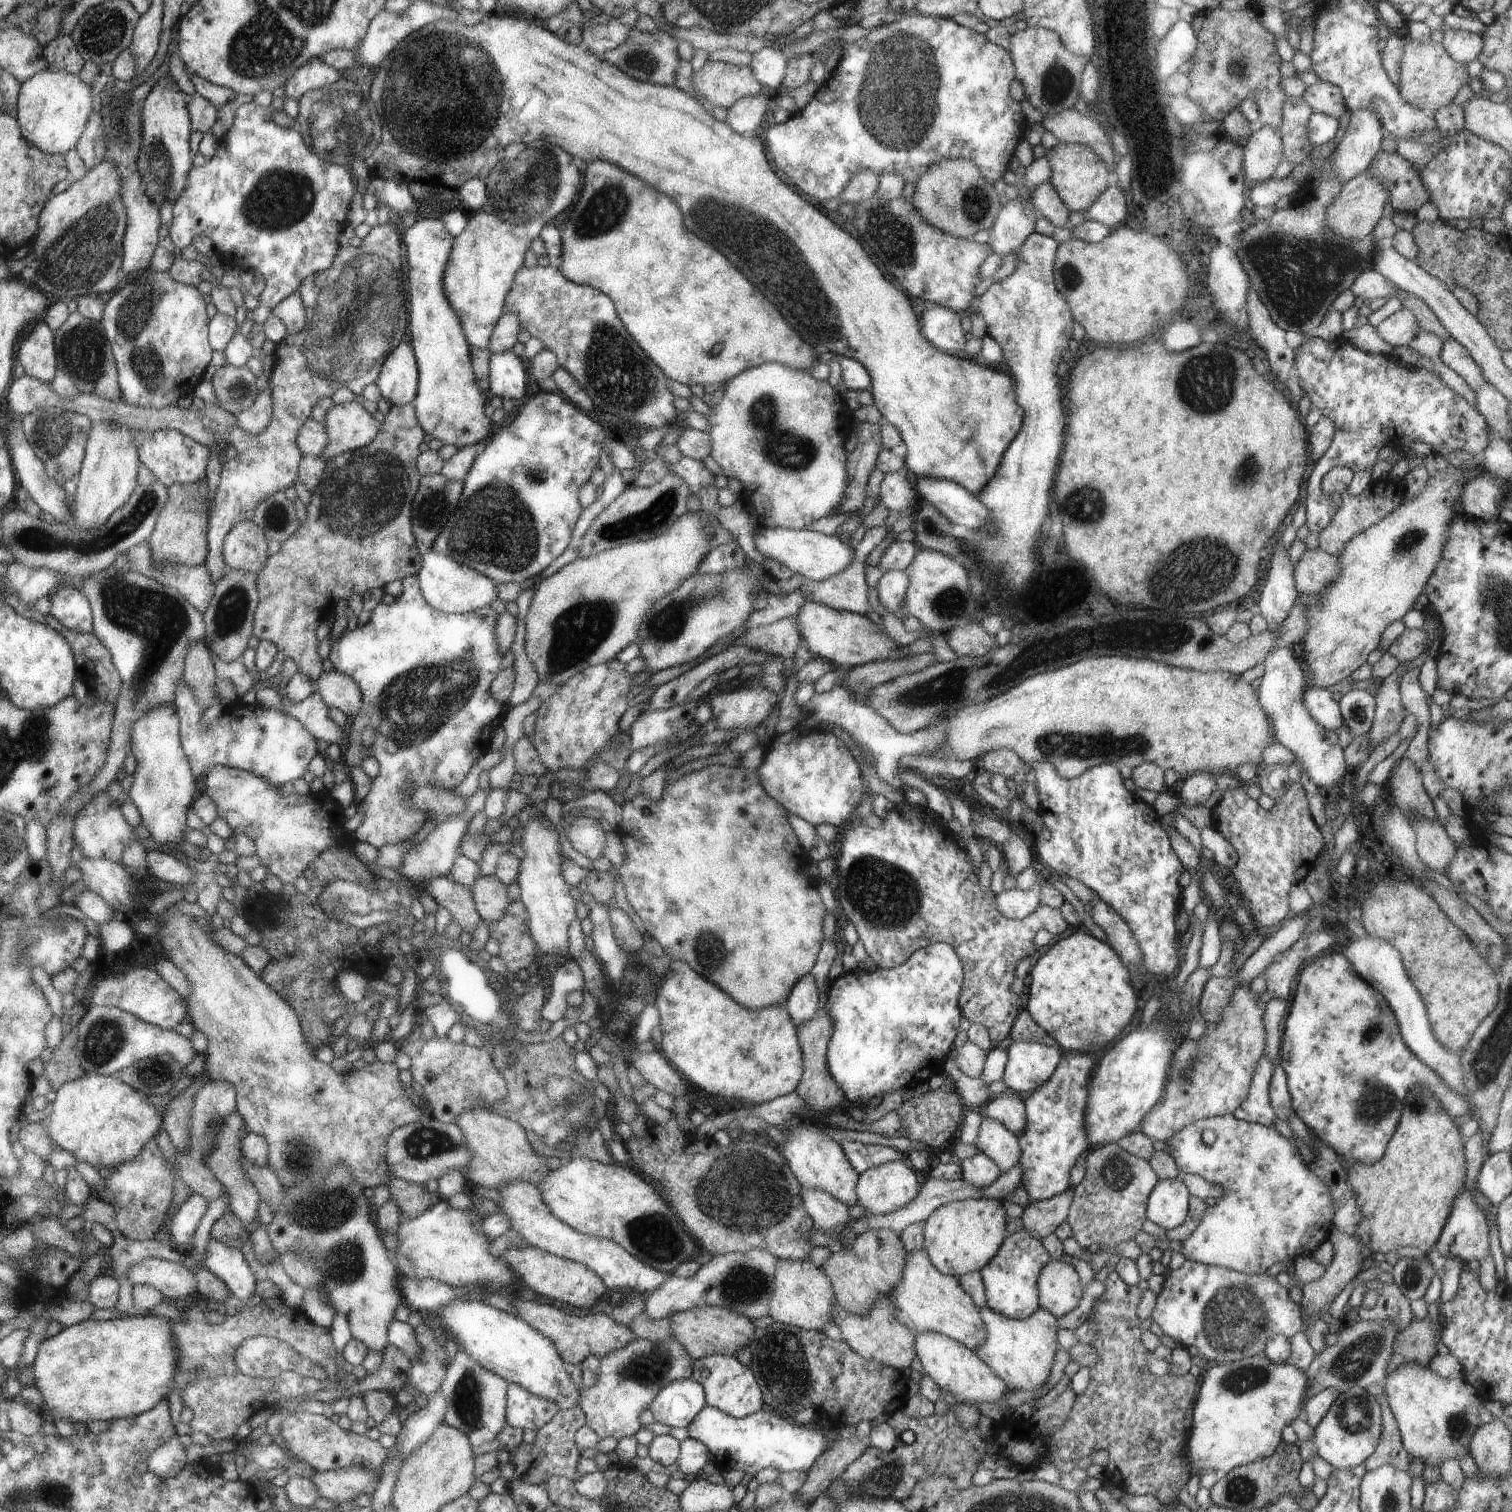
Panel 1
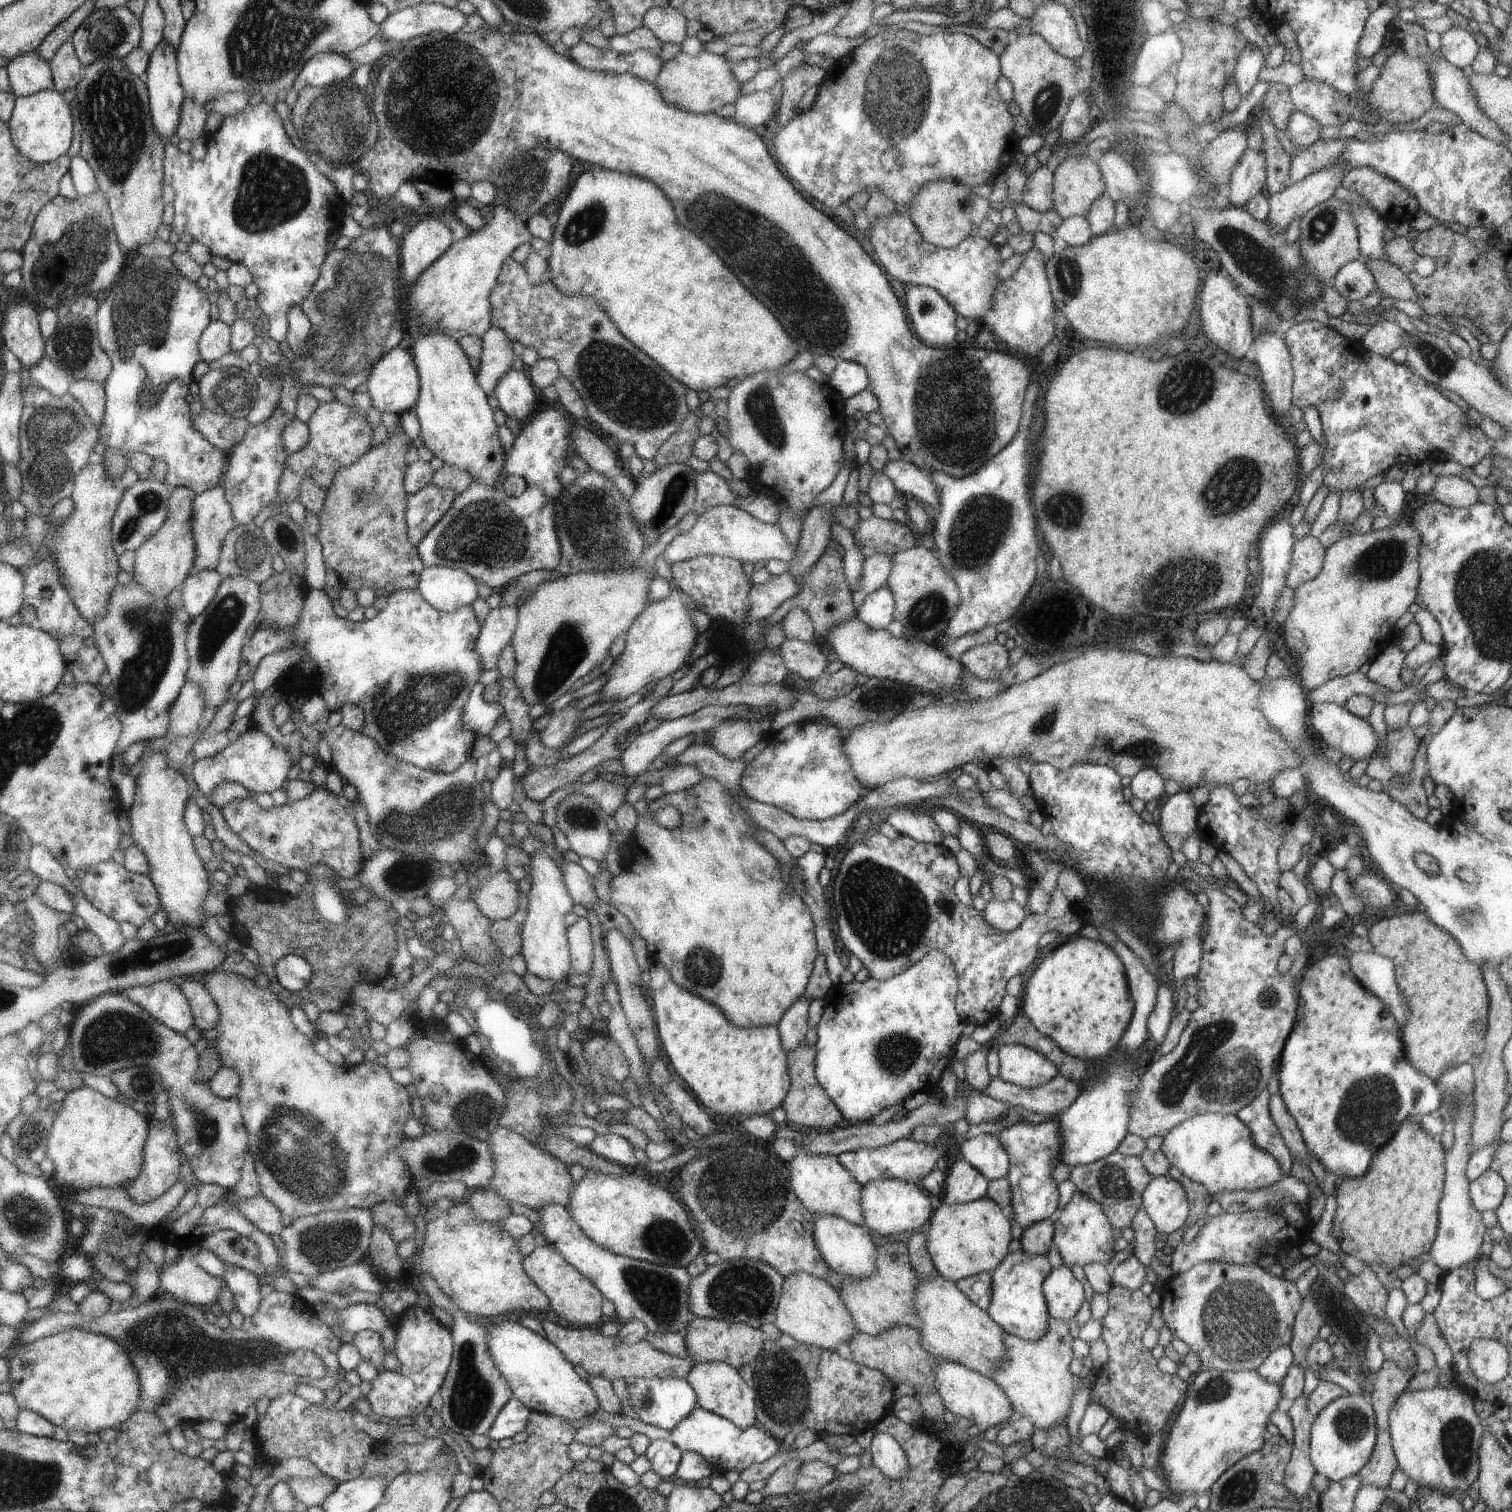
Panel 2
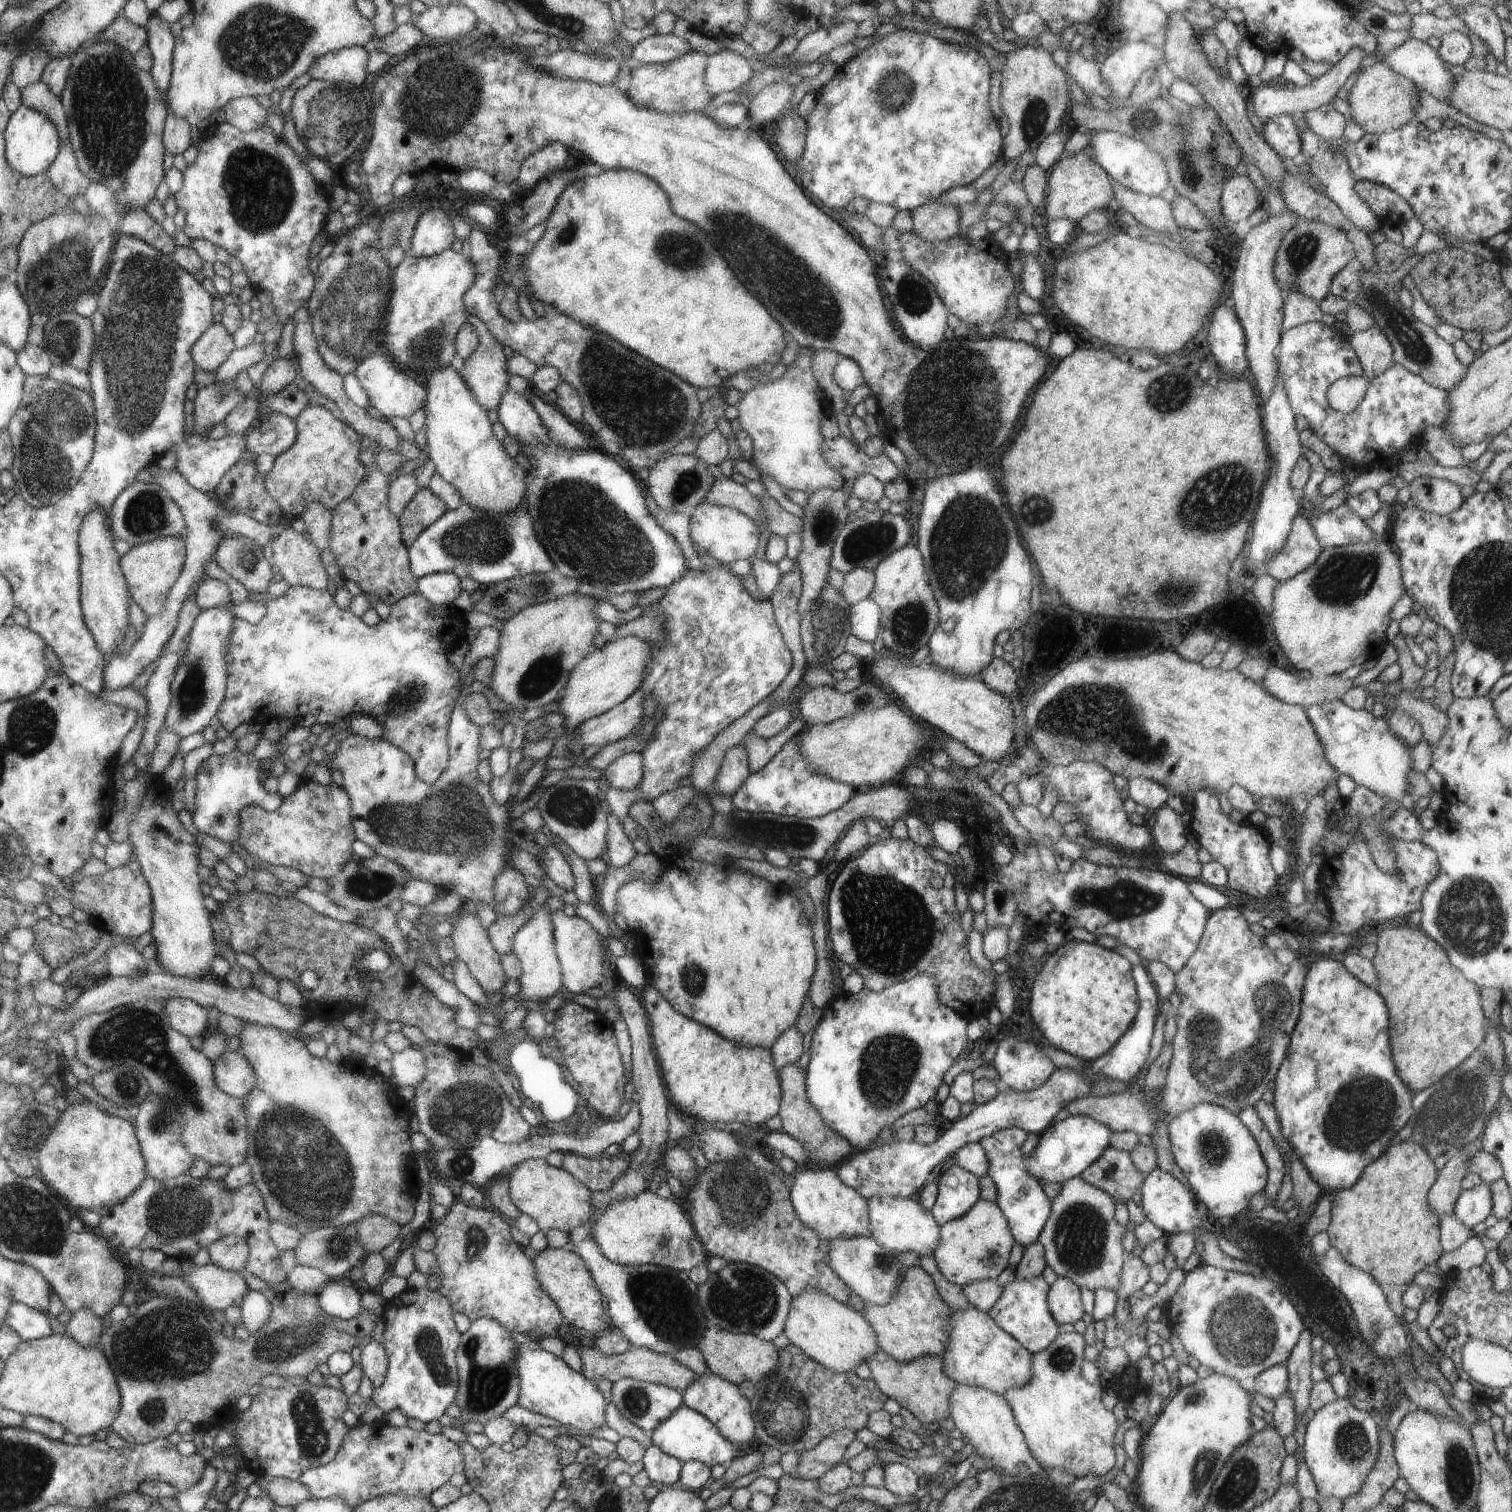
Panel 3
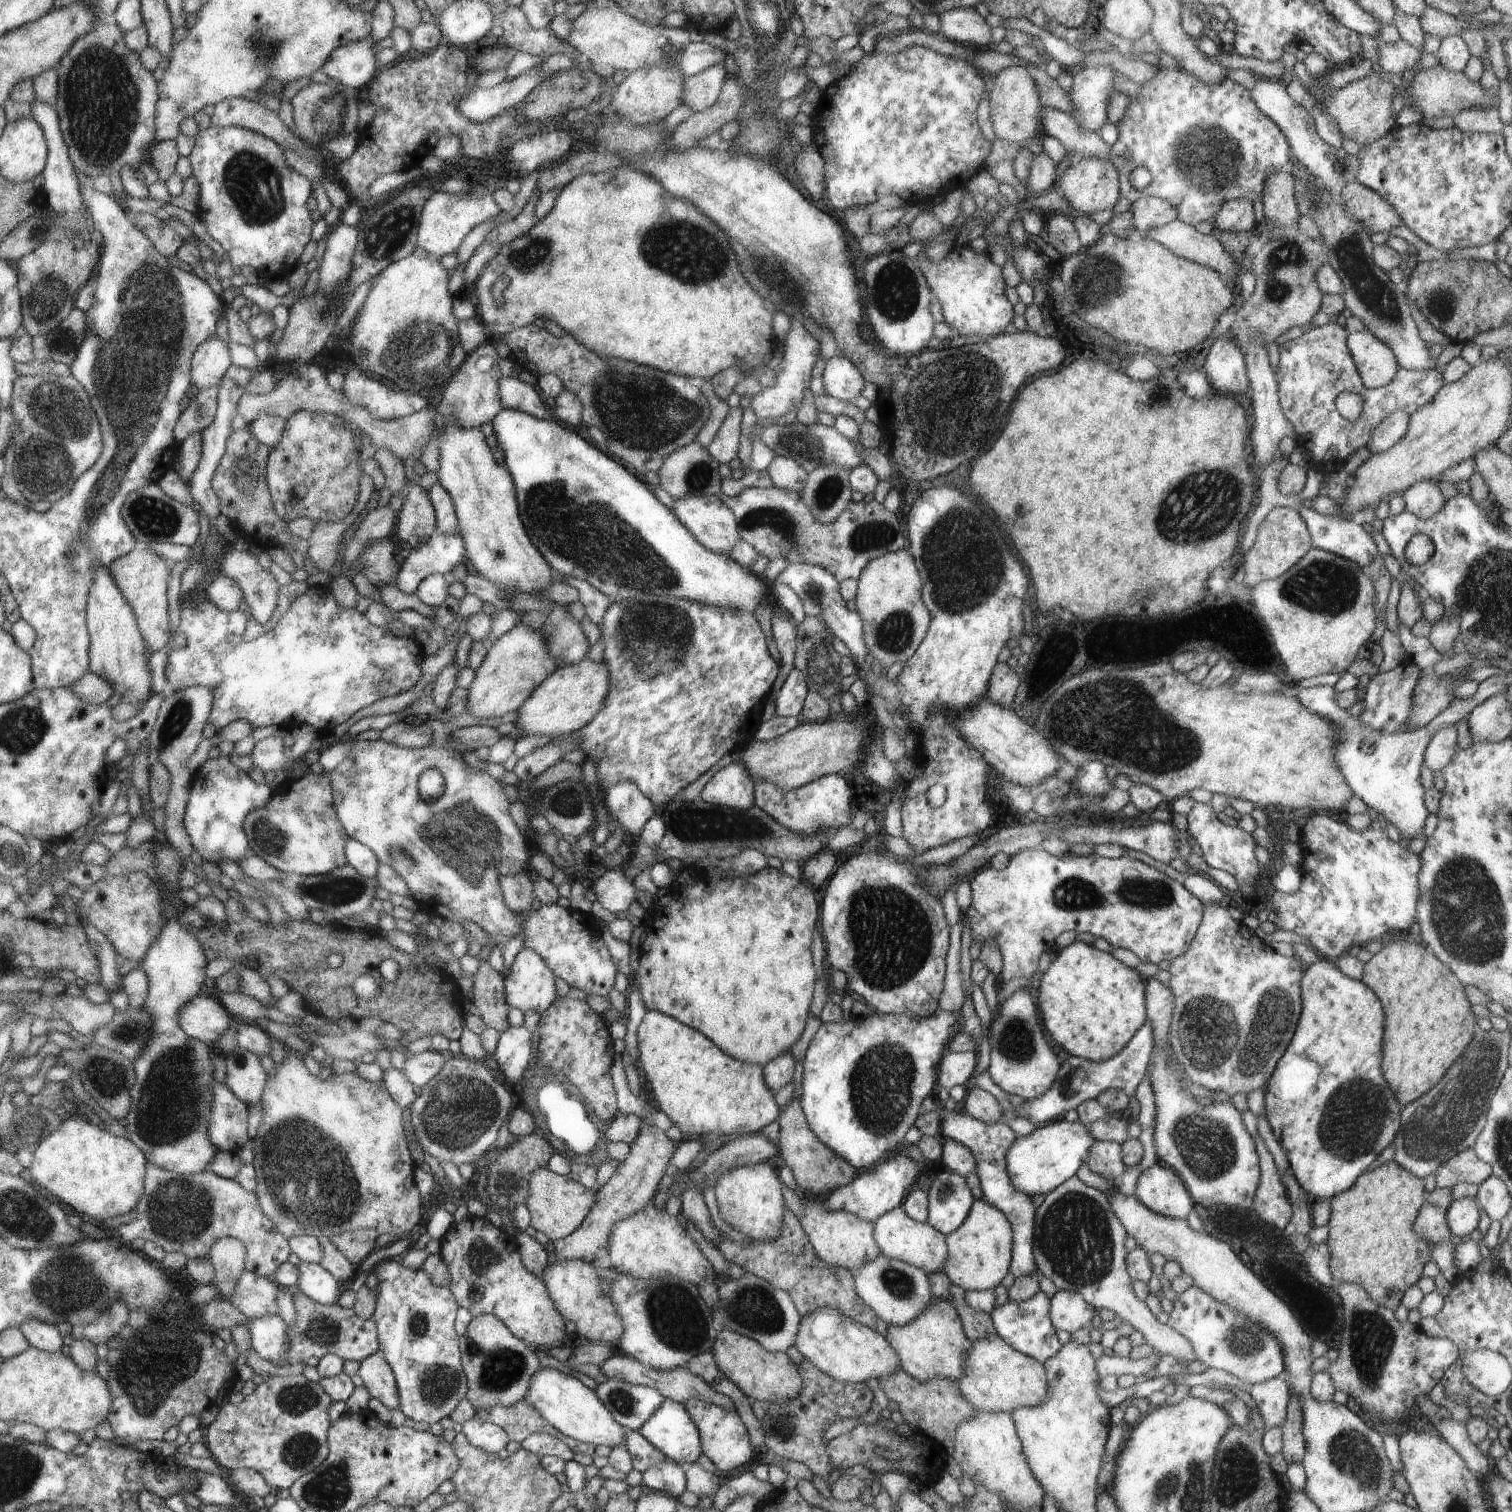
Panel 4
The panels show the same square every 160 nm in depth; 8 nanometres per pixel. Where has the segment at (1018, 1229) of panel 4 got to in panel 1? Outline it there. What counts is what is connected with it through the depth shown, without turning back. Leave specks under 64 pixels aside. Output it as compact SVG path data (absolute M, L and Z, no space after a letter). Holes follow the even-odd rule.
M1062 1052L1061 1061L1050 1080L1025 1100L1025 1125L1021 1135L1016 1136L1021 1148L1017 1165L1023 1170L1021 1185L1028 1193L1030 1203L1049 1199L1068 1189L1070 1169L1078 1156L1082 1157L1090 1150L1084 1111L1094 1059L1094 1053Z

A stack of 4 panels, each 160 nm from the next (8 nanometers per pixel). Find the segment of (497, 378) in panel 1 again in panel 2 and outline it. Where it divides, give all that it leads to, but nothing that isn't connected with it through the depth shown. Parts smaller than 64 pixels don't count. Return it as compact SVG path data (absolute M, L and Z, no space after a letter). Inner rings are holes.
M508 370L494 388L494 396L498 399L498 406L502 418L515 418L524 423L524 420L534 412L534 388L530 378L524 372Z

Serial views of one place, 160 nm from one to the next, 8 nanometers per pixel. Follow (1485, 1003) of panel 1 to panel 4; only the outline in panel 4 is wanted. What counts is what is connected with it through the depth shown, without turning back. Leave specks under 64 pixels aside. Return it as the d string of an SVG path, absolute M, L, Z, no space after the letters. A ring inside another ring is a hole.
M1392 935L1391 940L1383 944L1382 950L1372 956L1363 968L1361 982L1376 994L1384 1010L1382 1072L1402 1108L1439 1085L1448 1068L1457 1063L1466 1046L1474 1040L1476 1016L1468 1002L1465 985L1419 939L1408 942Z

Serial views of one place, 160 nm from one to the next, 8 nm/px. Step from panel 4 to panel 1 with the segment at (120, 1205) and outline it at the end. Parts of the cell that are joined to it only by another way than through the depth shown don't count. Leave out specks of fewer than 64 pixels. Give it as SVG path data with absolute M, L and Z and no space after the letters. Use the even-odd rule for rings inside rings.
M86 1074L64 1083L56 1091L48 1118L48 1134L58 1150L66 1150L77 1161L90 1162L99 1169L102 1166L114 1169L138 1157L144 1144L148 1144L160 1130L160 1114L144 1102L144 1097L116 1076Z

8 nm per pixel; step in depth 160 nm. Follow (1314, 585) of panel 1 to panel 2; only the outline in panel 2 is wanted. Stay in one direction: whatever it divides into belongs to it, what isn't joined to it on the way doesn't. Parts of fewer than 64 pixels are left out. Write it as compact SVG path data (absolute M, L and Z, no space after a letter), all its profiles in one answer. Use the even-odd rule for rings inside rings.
M1310 534L1306 538L1298 538L1293 546L1286 587L1296 590L1300 584L1314 580L1324 566L1325 553L1326 549L1318 538Z

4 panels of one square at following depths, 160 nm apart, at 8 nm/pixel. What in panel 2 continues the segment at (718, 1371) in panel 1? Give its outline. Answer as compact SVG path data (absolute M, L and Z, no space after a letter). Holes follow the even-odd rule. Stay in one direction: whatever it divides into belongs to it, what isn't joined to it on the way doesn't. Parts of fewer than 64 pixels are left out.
M726 1362L698 1363L690 1370L686 1382L694 1386L698 1394L698 1407L703 1410L721 1415L722 1418L734 1422L741 1428L751 1428L757 1422L757 1406L754 1400L754 1388L748 1386L737 1369Z

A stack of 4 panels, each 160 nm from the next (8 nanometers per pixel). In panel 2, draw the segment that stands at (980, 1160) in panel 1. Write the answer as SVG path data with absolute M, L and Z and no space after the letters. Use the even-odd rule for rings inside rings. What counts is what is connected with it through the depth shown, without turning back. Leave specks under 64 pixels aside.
M958 1160L947 1170L944 1202L946 1204L975 1202L987 1197L988 1186L988 1178L984 1178L982 1172L978 1172L966 1160Z

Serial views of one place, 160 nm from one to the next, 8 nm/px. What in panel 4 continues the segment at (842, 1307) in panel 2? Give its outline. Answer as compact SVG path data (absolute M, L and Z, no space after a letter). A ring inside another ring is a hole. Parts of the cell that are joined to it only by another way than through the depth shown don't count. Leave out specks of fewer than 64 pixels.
M830 1306L818 1308L814 1312L806 1314L806 1316L801 1316L794 1346L813 1366L839 1382L848 1382L849 1384L866 1383L872 1378L880 1379L888 1376L888 1374L894 1374L898 1368L901 1368L897 1352L884 1336L878 1334L874 1328L854 1322L852 1318L848 1318L848 1316L838 1312L836 1308L830 1308Z

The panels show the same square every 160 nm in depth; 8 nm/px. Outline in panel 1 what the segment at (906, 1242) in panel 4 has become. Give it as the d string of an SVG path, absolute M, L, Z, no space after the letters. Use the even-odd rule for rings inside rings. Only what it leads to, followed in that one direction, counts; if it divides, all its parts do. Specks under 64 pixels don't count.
M904 1161L889 1162L860 1173L858 1202L867 1212L887 1215L914 1201L920 1193L918 1176Z

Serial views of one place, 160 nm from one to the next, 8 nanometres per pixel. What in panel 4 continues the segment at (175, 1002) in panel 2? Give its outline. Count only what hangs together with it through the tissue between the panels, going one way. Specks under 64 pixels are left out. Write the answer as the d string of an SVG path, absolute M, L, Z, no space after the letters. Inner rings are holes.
M199 995L182 1006L178 1024L190 1038L214 1045L230 1026L230 1014L216 1000Z

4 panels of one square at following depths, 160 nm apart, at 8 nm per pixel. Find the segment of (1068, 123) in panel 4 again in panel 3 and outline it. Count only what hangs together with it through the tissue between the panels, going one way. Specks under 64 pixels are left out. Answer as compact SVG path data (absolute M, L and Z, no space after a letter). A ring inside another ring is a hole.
M1102 130L1102 132L1085 132L1090 135L1090 144L1087 151L1100 164L1112 182L1120 184L1123 188L1147 195L1160 197L1168 186L1172 186L1168 177L1168 168L1158 150L1152 150L1144 142L1121 133Z

